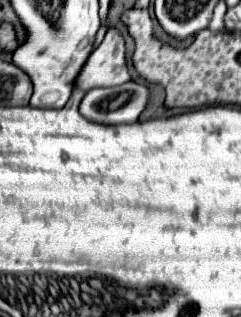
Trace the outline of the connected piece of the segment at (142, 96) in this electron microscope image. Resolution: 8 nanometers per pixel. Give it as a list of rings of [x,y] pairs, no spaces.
[[[129,80],[123,86],[93,88],[81,100],[81,116],[99,124],[129,124],[139,118],[149,98],[145,84]]]

